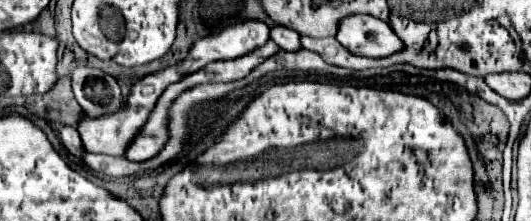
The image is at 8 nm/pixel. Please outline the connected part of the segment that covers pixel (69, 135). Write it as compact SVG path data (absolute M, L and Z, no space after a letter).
M65 126L65 128L61 128L61 132L59 132L59 138L61 138L61 142L63 142L63 146L73 154L73 156L77 156L77 158L83 158L83 154L85 154L85 148L83 148L83 142L81 142L81 138L79 138L79 132L75 130L75 128L71 128L71 126Z

